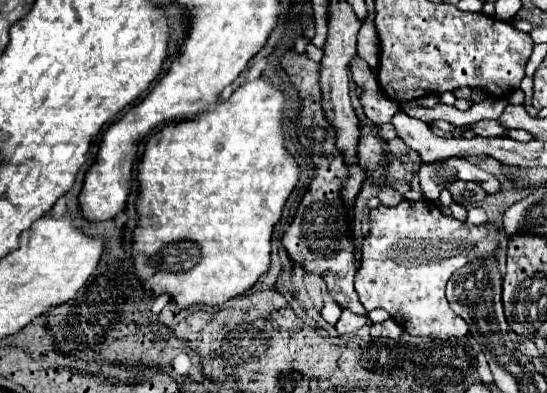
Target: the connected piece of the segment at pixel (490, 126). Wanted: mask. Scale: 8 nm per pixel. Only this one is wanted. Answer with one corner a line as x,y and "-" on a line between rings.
479,121
479,123
473,123
467,129
473,131
475,135
479,135
479,137
503,137
507,133
507,129
501,127
499,121

